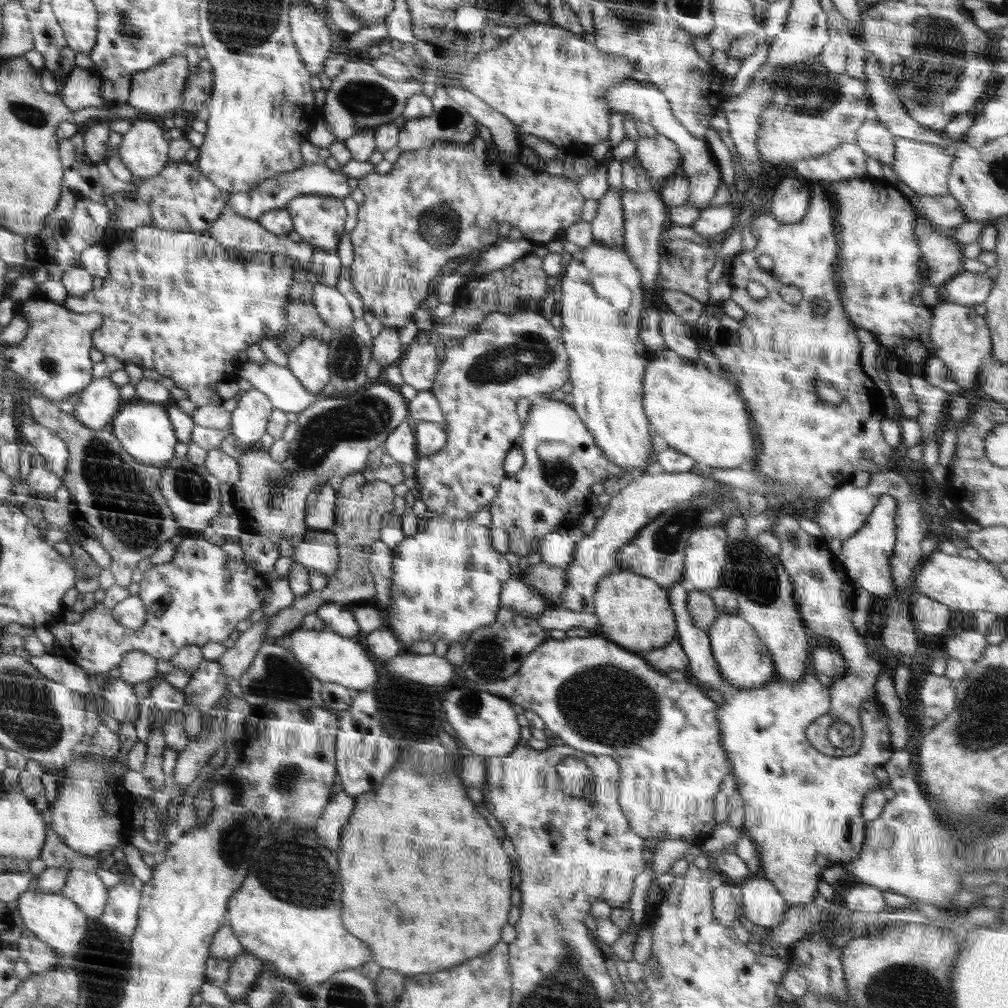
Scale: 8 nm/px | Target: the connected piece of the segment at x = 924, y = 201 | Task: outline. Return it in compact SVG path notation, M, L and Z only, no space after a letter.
M950 194L935 197L915 195L908 196L908 200L916 216L927 218L939 233L951 233L952 230L968 221L959 202Z

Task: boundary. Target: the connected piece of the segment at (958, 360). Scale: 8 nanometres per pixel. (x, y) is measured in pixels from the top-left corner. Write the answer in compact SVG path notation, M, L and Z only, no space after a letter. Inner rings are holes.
M946 303L932 308L930 338L933 356L938 357L952 371L954 382L970 388L978 383L982 366L991 357L991 332L985 317L978 315L973 306Z

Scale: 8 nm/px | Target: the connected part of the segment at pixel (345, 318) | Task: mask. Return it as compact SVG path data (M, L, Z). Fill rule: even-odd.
M316 283L313 290L314 306L326 326L333 330L351 326L355 316L348 300L336 287Z

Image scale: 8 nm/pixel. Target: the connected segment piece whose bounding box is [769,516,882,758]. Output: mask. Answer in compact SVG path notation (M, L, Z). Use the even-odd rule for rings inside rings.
M782 516L778 523L769 529L778 542L780 550L777 557L790 577L793 584L793 597L797 602L800 616L818 635L830 638L837 642L840 654L847 662L847 671L831 686L831 707L828 715L822 715L813 720L805 730L805 735L810 744L820 752L831 757L843 758L846 755L856 754L863 744L863 725L859 719L860 703L864 699L877 699L875 684L882 672L876 659L868 653L869 644L852 625L852 612L854 612L854 594L856 586L846 575L842 564L827 547L822 539L814 539L806 532L802 532L799 524L789 521ZM790 533L797 534L796 542L788 542ZM812 571L822 575L819 579L811 576Z

